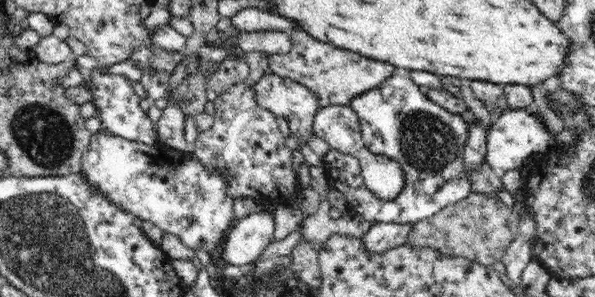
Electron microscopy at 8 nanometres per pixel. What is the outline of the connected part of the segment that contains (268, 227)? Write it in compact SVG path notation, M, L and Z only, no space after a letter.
M270 211L252 213L236 219L222 243L221 260L227 265L255 262L264 249L273 243L276 223Z

